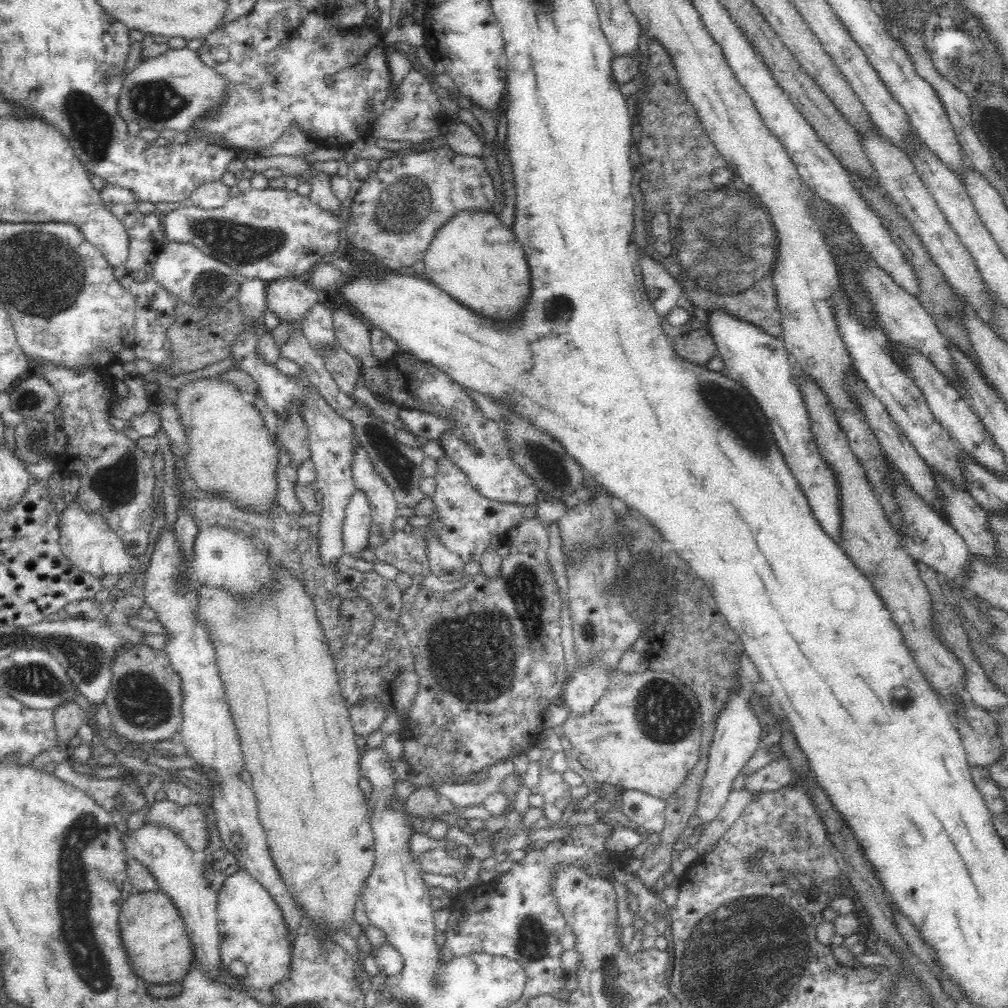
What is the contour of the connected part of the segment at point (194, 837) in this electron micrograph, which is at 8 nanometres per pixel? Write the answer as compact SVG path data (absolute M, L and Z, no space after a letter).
M171 800L154 801L153 807L146 819L158 825L166 825L180 835L192 851L202 851L208 839L204 819L206 812L199 807L200 803L190 806L178 806Z

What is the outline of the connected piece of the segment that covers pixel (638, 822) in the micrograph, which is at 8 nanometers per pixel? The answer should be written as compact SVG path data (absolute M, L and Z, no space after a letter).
M625 790L621 796L622 807L621 813L626 816L626 818L635 824L635 826L642 827L647 830L648 834L660 834L661 830L665 827L665 802L659 800L659 798L654 798L641 790Z

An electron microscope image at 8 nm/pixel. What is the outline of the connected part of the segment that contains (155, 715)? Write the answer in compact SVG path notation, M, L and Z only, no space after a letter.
M142 641L122 645L112 657L107 691L104 704L113 728L131 742L155 743L170 739L181 727L180 677L172 670L162 650L152 649Z

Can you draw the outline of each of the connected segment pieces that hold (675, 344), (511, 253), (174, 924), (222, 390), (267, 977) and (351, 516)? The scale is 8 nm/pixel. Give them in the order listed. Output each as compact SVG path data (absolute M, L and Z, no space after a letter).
M703 328L676 335L670 343L680 358L698 365L705 365L717 354L714 337Z
M470 209L456 211L432 237L423 258L428 280L464 306L496 321L515 319L529 295L529 268L513 229L505 226L496 211Z
M146 891L130 895L119 915L120 941L125 950L132 973L147 986L152 998L168 999L183 992L183 981L192 969L193 946L190 943L184 922L172 901L161 892Z
M217 376L210 379L193 381L183 385L178 390L178 411L180 421L187 433L189 450L187 466L190 477L193 478L194 487L200 490L218 490L224 492L226 499L238 501L246 509L256 509L265 513L271 504L276 501L276 464L278 464L278 448L272 445L268 437L268 429L262 424L259 412L231 386Z
M242 869L224 879L217 892L216 906L218 935L220 935L219 956L227 973L230 964L238 960L246 966L246 976L237 978L240 984L259 989L270 989L288 976L292 944L286 931L286 923L278 904L272 895Z
M357 488L345 508L342 538L346 554L359 558L359 552L366 550L370 522L371 508L367 493Z

